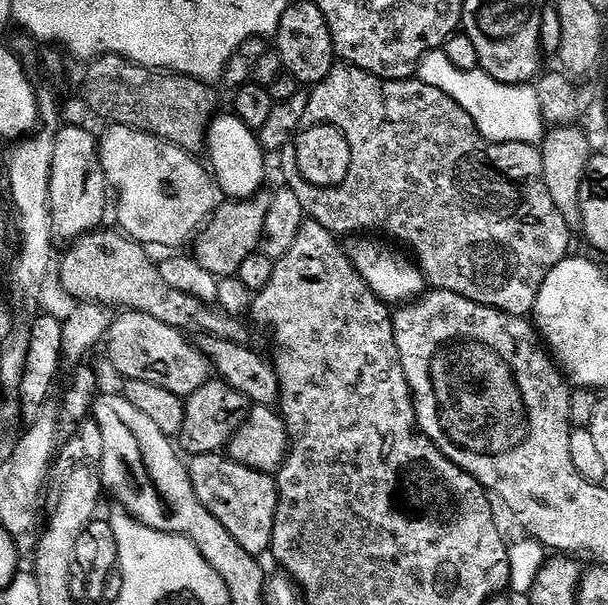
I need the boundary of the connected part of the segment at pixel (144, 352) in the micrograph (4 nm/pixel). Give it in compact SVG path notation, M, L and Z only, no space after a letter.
M122 310L115 315L108 333L110 360L122 378L143 379L144 382L155 383L156 386L166 387L178 396L188 398L212 378L209 356L189 338L183 329L168 326L168 322L152 318L152 314Z

